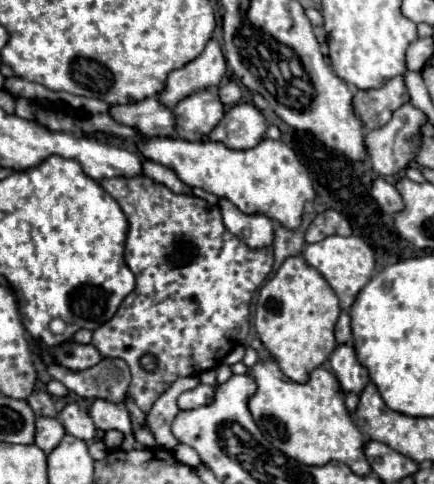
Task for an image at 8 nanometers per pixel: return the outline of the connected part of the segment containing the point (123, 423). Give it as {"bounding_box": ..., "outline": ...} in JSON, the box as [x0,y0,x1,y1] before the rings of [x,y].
{"bounding_box":[89,400,131,434],"outline":[[[95,400],[89,410],[95,426],[99,430],[121,430],[123,434],[131,434],[131,416],[123,402],[109,402],[109,400]]]}

